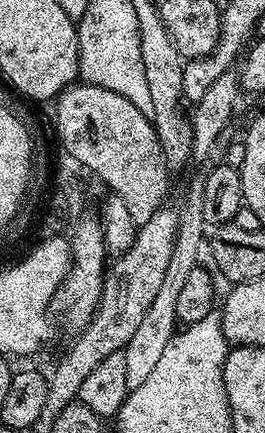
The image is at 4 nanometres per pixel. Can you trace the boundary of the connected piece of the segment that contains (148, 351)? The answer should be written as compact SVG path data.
M200 172L191 178L191 183L187 186L187 199L179 210L179 227L177 228L176 243L173 244L173 254L166 265L166 273L162 279L161 288L158 289L157 296L149 305L148 312L142 317L142 323L138 325L137 332L130 337L126 347L121 351L125 356L125 380L128 391L135 390L153 373L153 367L158 363L160 356L165 352L165 344L177 332L177 300L180 298L180 291L184 286L184 281L188 278L189 272L195 266L200 265L199 241L205 238L205 223L201 216L201 204L203 203L203 193L205 193L206 173Z

